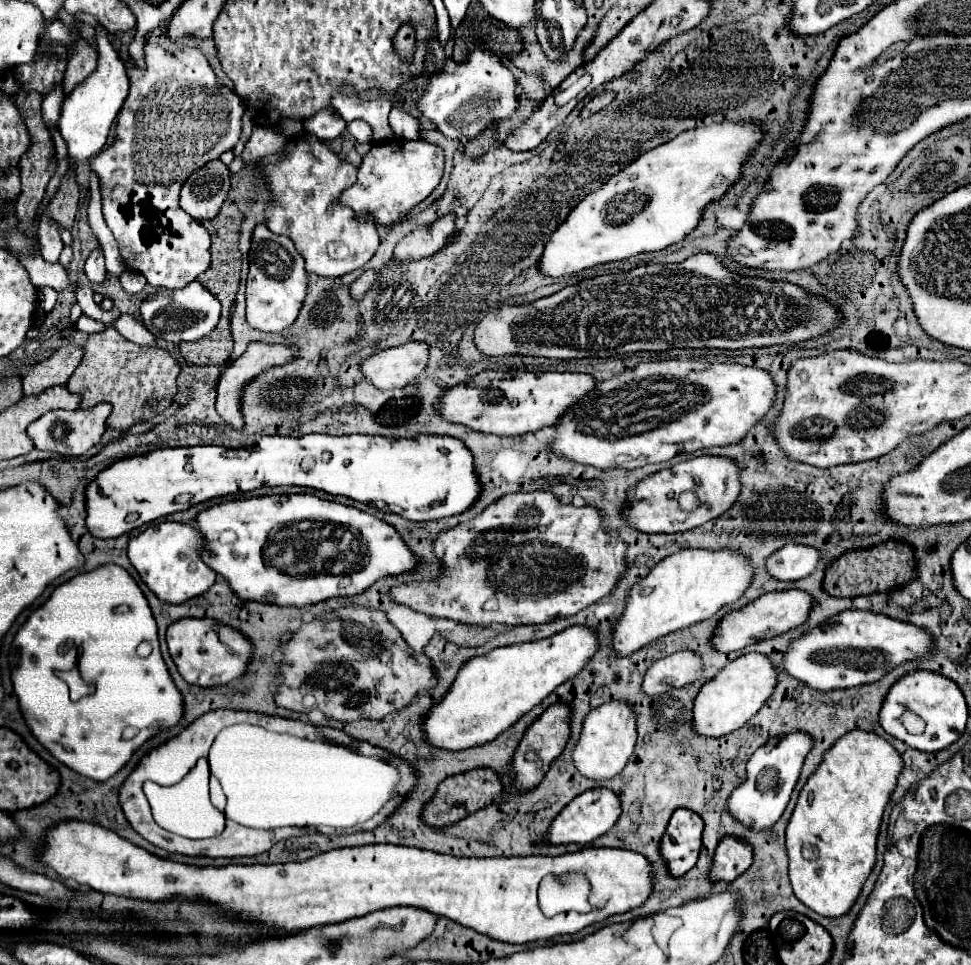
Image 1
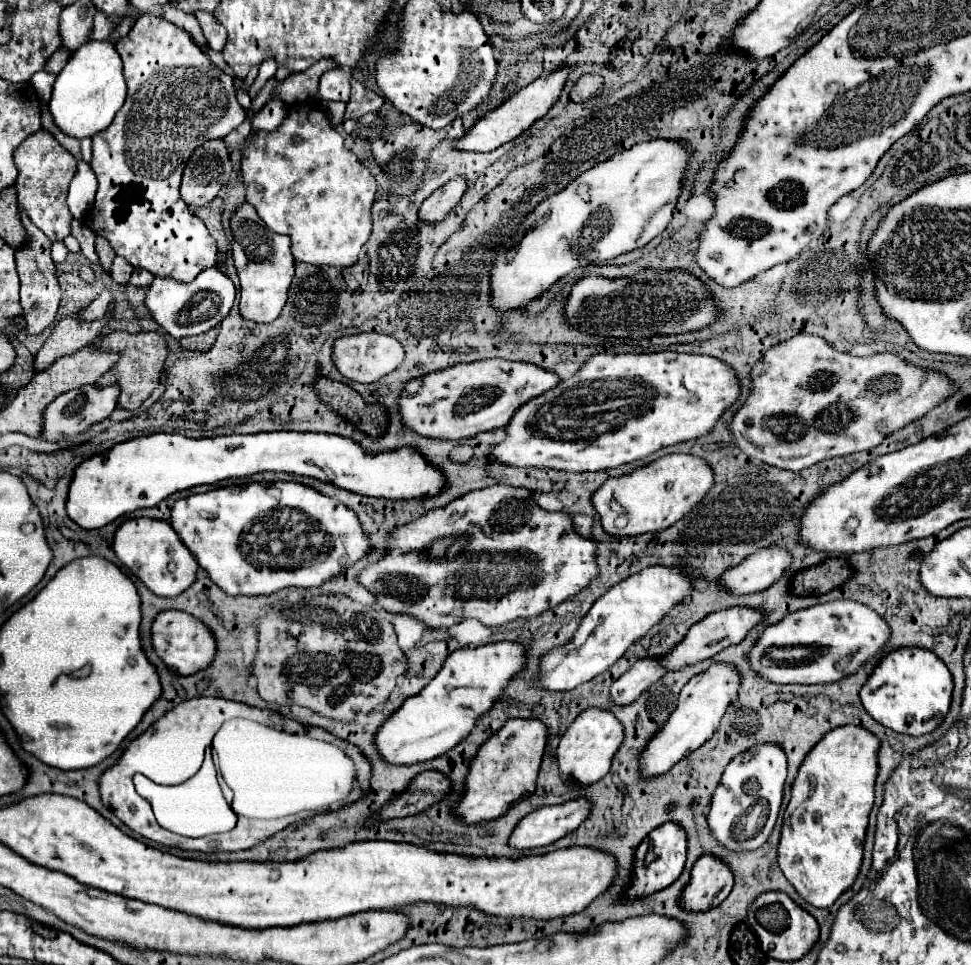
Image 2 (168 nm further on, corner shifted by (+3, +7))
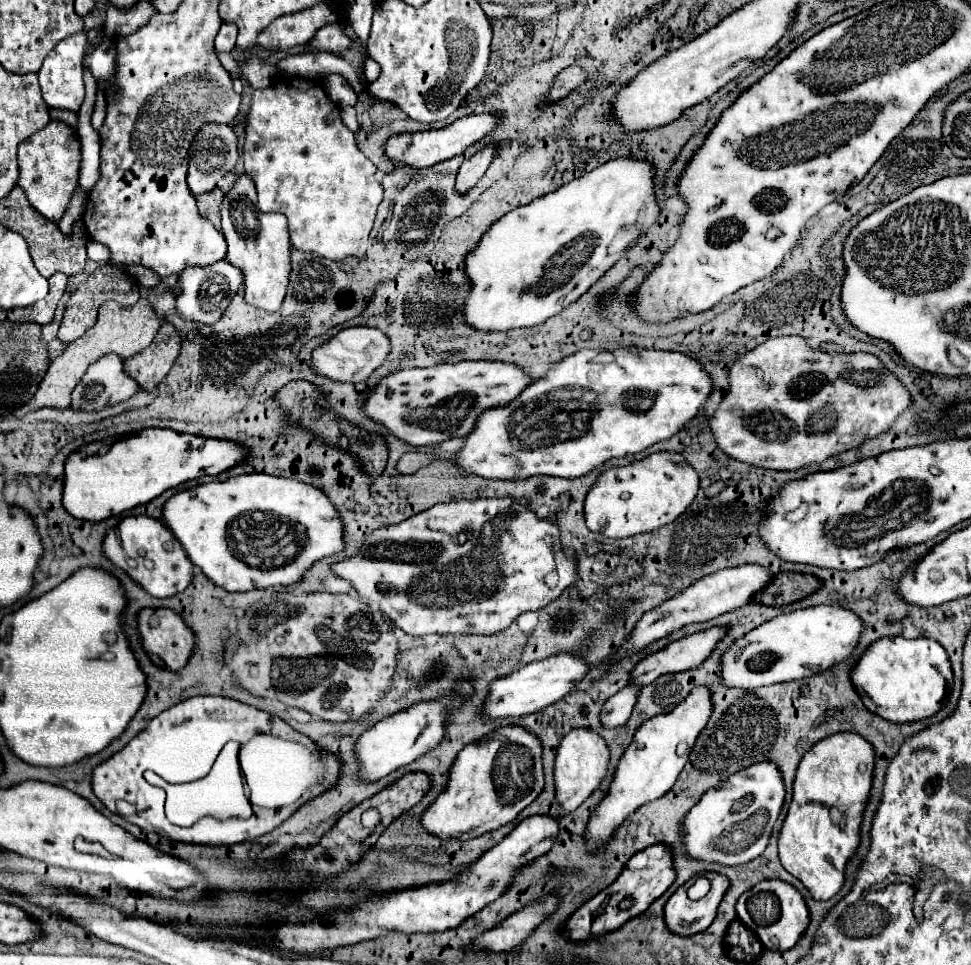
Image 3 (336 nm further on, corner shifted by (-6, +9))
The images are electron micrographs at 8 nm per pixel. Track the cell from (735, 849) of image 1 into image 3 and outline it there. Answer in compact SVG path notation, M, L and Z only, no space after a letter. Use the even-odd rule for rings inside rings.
M705 872L703 876L707 876L711 880L711 890L705 898L691 900L687 896L687 890L693 882L687 882L669 898L669 902L665 906L665 920L667 920L667 928L671 928L671 932L695 934L695 932L707 930L711 926L711 922L715 920L717 908L731 886L731 880L719 872Z

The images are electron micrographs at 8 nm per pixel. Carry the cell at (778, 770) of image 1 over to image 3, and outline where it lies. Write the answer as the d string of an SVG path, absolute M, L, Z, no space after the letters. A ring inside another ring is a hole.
M773 760L755 762L745 770L735 772L725 782L713 786L691 808L683 820L687 852L693 858L721 862L729 866L745 864L763 854L773 826L785 802L785 782L779 766Z

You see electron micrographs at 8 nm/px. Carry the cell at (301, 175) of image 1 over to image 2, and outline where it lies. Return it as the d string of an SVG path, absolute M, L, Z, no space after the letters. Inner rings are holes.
M306 100L306 102L298 102L298 104L290 104L288 106L288 114L282 120L282 126L278 126L278 130L272 132L256 132L250 140L250 144L244 148L242 152L242 180L244 180L244 188L246 188L246 202L250 202L258 216L262 218L262 222L278 232L278 234L288 234L292 240L292 256L296 260L308 262L308 264L316 264L316 266L352 266L358 260L358 252L360 248L366 244L366 240L370 238L370 230L372 230L372 222L370 222L370 206L374 202L374 194L376 194L376 180L372 176L372 172L350 152L344 148L344 138L330 126L328 116L324 112L324 106L318 100Z

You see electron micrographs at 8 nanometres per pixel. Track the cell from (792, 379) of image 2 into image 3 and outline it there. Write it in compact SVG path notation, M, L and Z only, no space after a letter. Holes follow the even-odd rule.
M783 336L783 338L771 338L765 344L759 344L755 350L743 354L731 368L731 390L725 394L725 400L721 402L721 406L715 410L715 416L711 420L711 430L715 434L715 442L717 446L727 452L731 458L741 460L745 464L753 464L759 468L771 468L771 470L797 470L809 464L821 464L823 460L837 456L841 452L847 452L851 448L861 446L865 440L875 438L883 432L887 432L887 428L891 428L891 424L905 412L911 408L913 398L911 392L903 386L903 382L891 374L881 360L875 354L829 354L829 352L821 352L815 350L813 346L809 346L809 342L803 336Z

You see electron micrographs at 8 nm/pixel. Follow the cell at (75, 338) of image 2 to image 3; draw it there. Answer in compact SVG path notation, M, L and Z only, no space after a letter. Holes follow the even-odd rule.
M105 264L101 268L97 268L89 280L85 284L79 286L79 290L69 298L67 302L67 310L65 310L65 316L63 316L63 322L61 322L61 328L59 328L59 340L63 344L71 344L75 342L77 338L81 338L87 330L91 330L97 322L97 312L101 308L103 302L107 300L113 300L113 302L119 302L123 306L131 306L139 300L139 286L137 286L137 280L131 278L127 272L123 270L117 270L113 268L111 264Z

